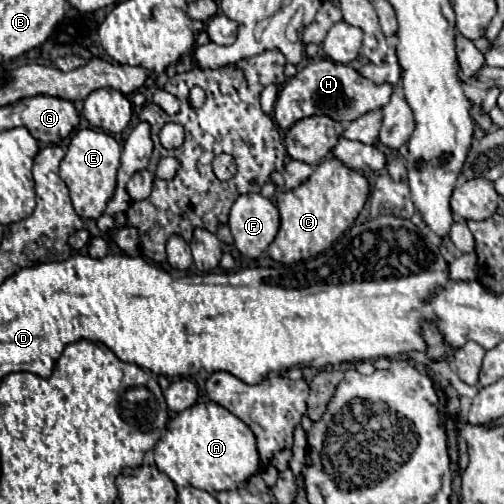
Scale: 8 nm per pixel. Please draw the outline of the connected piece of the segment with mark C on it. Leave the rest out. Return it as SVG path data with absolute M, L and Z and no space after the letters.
M326 158L298 188L276 194L280 228L268 248L270 258L282 264L294 264L328 250L336 238L354 224L356 216L368 200L368 194L370 186L362 174L344 166L338 158Z

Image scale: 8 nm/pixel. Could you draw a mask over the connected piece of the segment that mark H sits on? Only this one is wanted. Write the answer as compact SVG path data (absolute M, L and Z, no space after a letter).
M332 60L310 62L282 86L278 100L274 104L276 122L282 130L288 130L294 122L318 114L318 116L330 116L332 120L336 120L340 124L346 124L346 122L360 118L362 114L366 114L370 110L376 110L376 108L382 108L384 104L388 104L388 98L392 96L394 88L396 86L388 84L388 82L374 84L372 80L364 78L358 70L354 70L348 64L336 64Z

